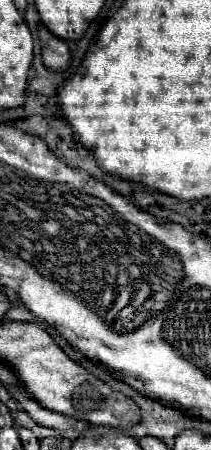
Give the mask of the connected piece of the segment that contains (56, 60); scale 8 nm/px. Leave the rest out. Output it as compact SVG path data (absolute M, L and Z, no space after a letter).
M43 25L39 27L39 41L41 41L43 65L53 71L65 71L69 67L69 49L65 41L51 35Z

